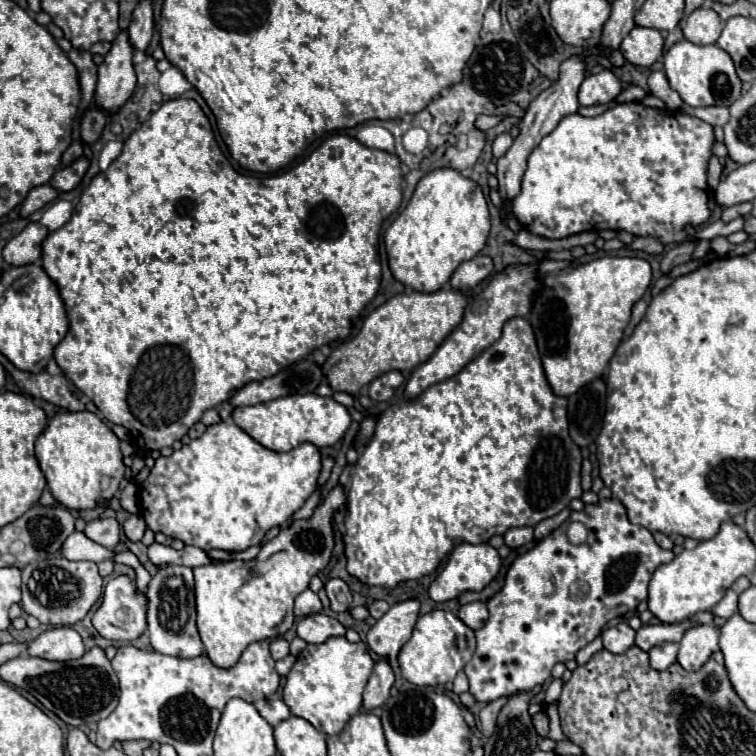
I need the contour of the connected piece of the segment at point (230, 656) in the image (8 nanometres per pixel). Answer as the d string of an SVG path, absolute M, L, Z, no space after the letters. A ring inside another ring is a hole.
M336 486L322 506L318 506L310 520L298 520L290 528L280 530L280 534L272 540L268 540L258 556L254 560L228 560L224 564L208 564L194 568L196 578L196 610L198 610L198 632L200 640L204 644L206 656L212 660L218 668L232 668L244 648L252 642L266 640L266 638L280 638L284 636L292 624L294 624L294 598L308 588L308 582L314 574L318 574L330 560L332 548L334 548L334 536L332 536L332 516L336 510L340 510L346 502L344 490Z

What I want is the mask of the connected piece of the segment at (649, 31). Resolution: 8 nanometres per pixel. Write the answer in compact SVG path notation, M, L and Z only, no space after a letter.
M634 26L632 32L622 40L620 52L634 66L652 66L664 50L664 36L654 28Z

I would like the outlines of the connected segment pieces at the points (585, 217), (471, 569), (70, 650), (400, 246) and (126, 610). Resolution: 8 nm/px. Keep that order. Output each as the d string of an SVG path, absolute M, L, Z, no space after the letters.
M640 102L618 104L596 118L570 114L530 154L522 192L512 202L514 216L528 232L544 238L564 238L608 226L616 232L626 230L634 236L652 236L662 244L682 242L688 238L682 232L684 224L698 226L710 216L706 206L706 168L712 156L712 142L712 126L700 118L648 108Z
M460 544L450 554L444 570L430 584L430 590L428 590L430 598L434 602L446 602L446 600L458 598L462 592L468 592L468 590L480 592L494 580L498 570L500 570L500 556L490 544Z
M50 628L28 644L28 654L44 660L74 660L84 654L82 638L72 628Z
M452 168L432 170L418 182L408 206L398 214L392 226L384 232L388 266L392 270L392 276L398 282L412 286L416 292L426 292L426 294L438 292L448 284L452 272L462 262L474 258L484 248L488 232L490 232L490 214L488 214L488 204L482 194L482 188L474 180L460 176L460 172L454 172Z
M112 578L104 588L100 608L92 616L96 630L98 622L110 622L104 630L106 638L138 638L146 628L146 596L136 592L130 578Z

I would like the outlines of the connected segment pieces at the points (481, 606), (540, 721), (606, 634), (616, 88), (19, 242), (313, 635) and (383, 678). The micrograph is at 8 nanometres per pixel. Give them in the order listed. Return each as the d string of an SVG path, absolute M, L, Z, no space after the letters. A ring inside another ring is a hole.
M470 602L470 604L464 604L458 612L458 618L470 626L472 630L478 630L482 628L482 624L488 620L488 608L484 602Z
M538 712L538 714L534 714L534 716L532 716L532 724L534 724L538 736L546 738L548 728L550 728L550 718L548 718L548 714L546 714L546 712Z
M620 622L612 628L606 628L602 632L602 642L604 642L604 648L612 654L622 654L626 652L628 648L634 646L634 630L626 624L626 622Z
M602 70L584 80L578 100L582 106L610 104L622 92L622 82L614 76L612 70Z
M30 222L18 236L14 236L2 250L4 262L10 266L26 266L34 264L40 258L40 246L48 230L38 222Z
M312 614L298 622L298 638L306 640L308 644L322 644L328 638L344 636L346 628L326 614Z
M386 660L378 662L372 670L372 676L364 688L364 700L362 700L362 708L364 710L374 710L378 706L382 706L386 702L386 698L390 696L390 688L395 682L395 676L388 666Z

